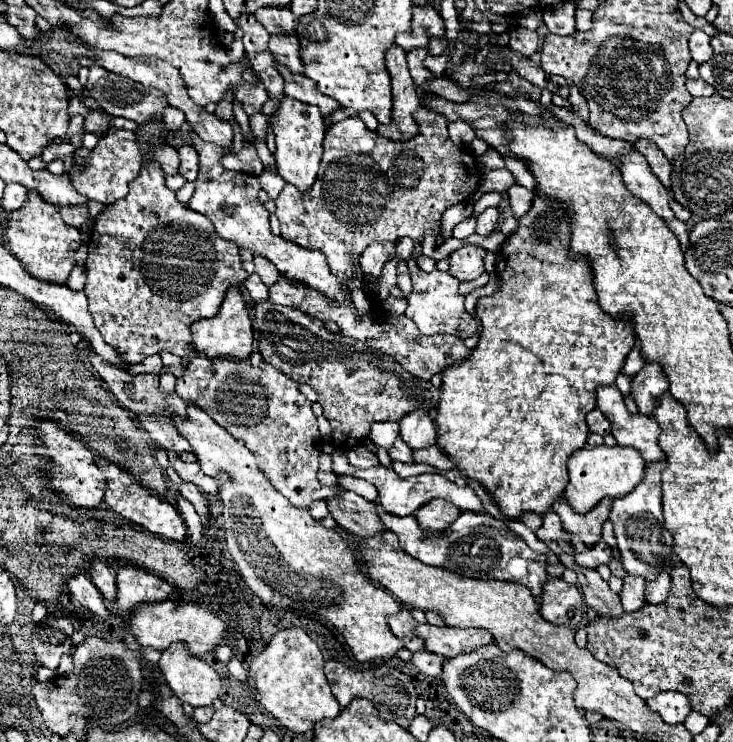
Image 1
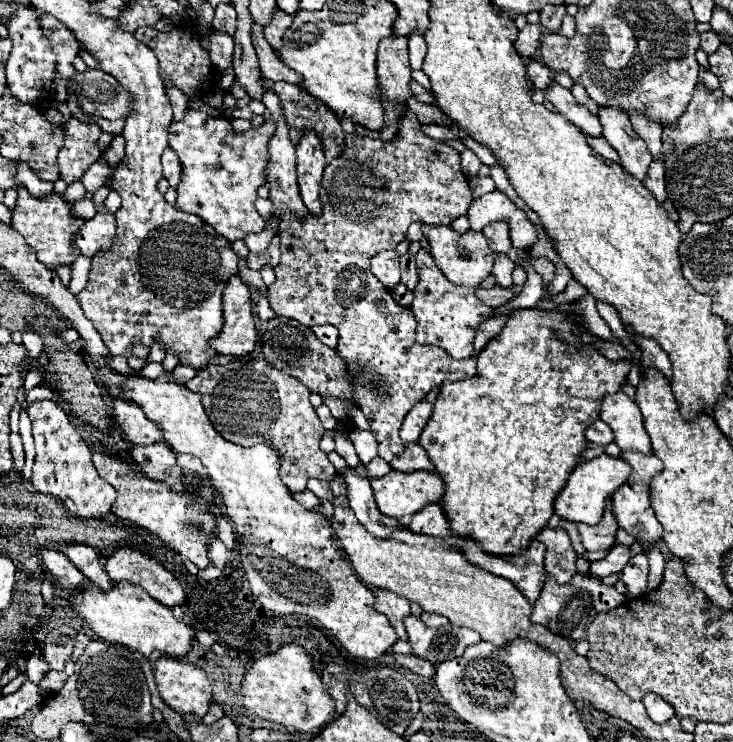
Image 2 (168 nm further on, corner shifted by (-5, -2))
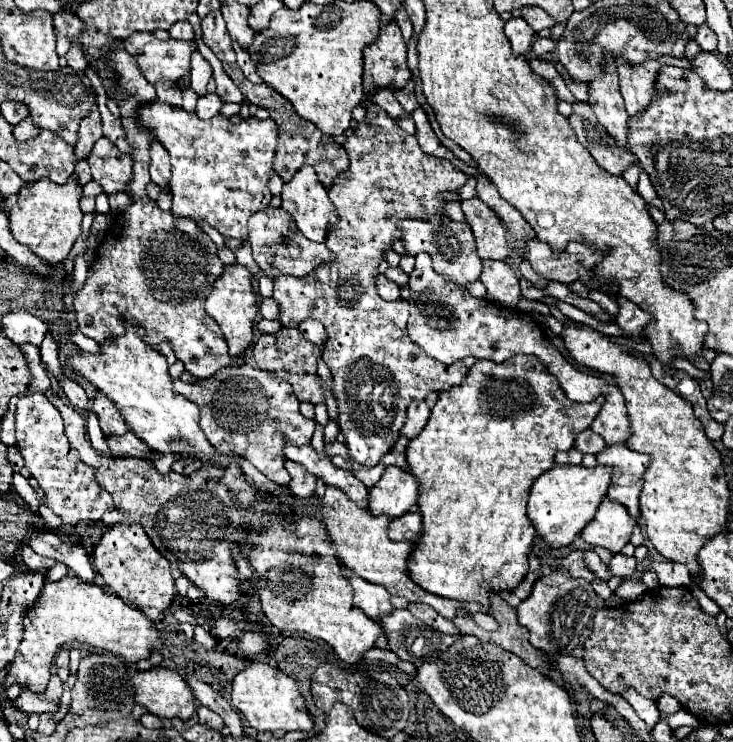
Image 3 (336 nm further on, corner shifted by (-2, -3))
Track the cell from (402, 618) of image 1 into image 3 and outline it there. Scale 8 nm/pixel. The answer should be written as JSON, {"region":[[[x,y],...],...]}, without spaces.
{"region":[[[355,574],[349,576],[349,582],[351,582],[353,590],[355,590],[355,602],[357,602],[357,606],[369,618],[373,618],[373,620],[379,622],[383,614],[389,614],[389,612],[395,610],[393,604],[391,604],[391,594],[383,586],[371,584],[371,582],[355,576]]]}

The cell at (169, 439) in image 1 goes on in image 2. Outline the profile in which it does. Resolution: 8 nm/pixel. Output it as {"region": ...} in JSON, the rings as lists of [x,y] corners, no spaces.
{"region":[[[112,399],[112,419],[114,425],[122,431],[124,439],[134,445],[150,445],[162,441],[162,431],[144,417],[138,405],[130,401]]]}

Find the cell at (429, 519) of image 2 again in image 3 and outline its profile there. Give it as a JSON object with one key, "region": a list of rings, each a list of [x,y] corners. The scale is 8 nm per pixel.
{"region":[[[419,512],[403,514],[401,518],[395,518],[389,526],[389,538],[391,540],[409,540],[415,542],[423,534],[423,520]]]}

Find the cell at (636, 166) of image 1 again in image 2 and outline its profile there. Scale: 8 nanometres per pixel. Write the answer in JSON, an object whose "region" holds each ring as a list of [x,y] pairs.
{"region":[[[600,107],[598,119],[604,127],[604,139],[616,149],[620,155],[622,167],[634,175],[636,179],[644,179],[648,165],[652,163],[652,155],[648,153],[648,147],[640,137],[636,137],[636,131],[630,125],[628,113],[622,109],[608,109]]]}

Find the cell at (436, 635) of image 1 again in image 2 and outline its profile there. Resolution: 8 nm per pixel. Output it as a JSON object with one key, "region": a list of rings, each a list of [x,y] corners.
{"region":[[[412,615],[404,617],[404,627],[412,645],[412,655],[422,657],[432,665],[444,659],[460,657],[464,653],[464,647],[480,641],[480,635],[472,629],[454,627],[454,625],[432,629]]]}

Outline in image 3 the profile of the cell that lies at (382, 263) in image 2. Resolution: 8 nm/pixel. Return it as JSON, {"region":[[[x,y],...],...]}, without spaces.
{"region":[[[379,274],[377,276],[377,292],[383,300],[397,300],[401,294],[399,294],[399,286],[395,282],[391,282],[385,274]]]}

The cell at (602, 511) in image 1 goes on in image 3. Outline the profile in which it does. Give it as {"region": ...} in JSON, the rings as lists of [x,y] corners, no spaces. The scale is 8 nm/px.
{"region":[[[605,498],[597,508],[593,522],[589,522],[589,526],[585,526],[585,530],[581,532],[581,538],[593,548],[601,546],[617,554],[629,542],[629,536],[635,524],[637,522],[629,518],[629,512],[625,510],[625,506]]]}

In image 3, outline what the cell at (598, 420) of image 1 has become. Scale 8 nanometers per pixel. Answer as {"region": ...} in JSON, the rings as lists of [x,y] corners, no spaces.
{"region":[[[585,430],[575,438],[575,448],[583,454],[591,452],[591,454],[599,454],[605,448],[605,440],[599,434],[593,434],[593,430]]]}

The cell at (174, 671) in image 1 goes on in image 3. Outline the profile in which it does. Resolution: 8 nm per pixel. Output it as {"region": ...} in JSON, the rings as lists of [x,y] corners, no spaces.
{"region":[[[149,668],[131,678],[137,704],[145,706],[159,718],[189,720],[195,710],[195,696],[185,678],[171,668]]]}

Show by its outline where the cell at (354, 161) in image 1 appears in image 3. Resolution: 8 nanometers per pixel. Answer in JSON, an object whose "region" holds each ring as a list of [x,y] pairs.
{"region":[[[375,104],[367,106],[367,122],[359,122],[357,130],[345,140],[343,146],[351,160],[349,168],[343,170],[327,188],[329,200],[333,202],[339,216],[339,222],[329,228],[325,238],[325,246],[333,252],[335,260],[319,264],[313,272],[301,278],[291,274],[275,276],[273,298],[279,304],[279,320],[285,328],[299,324],[305,318],[317,318],[323,322],[329,334],[323,350],[323,360],[333,374],[333,392],[339,406],[339,426],[347,438],[345,444],[349,456],[355,462],[371,468],[395,446],[399,430],[405,422],[405,410],[411,400],[425,398],[429,392],[441,392],[451,386],[457,386],[469,374],[469,368],[462,361],[447,366],[429,358],[407,334],[409,302],[405,298],[391,302],[383,300],[375,290],[379,262],[391,250],[391,244],[395,240],[401,240],[397,220],[427,220],[431,216],[447,216],[447,202],[443,194],[457,192],[465,184],[467,174],[455,168],[449,160],[425,154],[419,148],[417,138],[401,130],[397,120]]]}

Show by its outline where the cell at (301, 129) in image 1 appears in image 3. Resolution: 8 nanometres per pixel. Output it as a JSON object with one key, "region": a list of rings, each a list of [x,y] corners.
{"region":[[[303,166],[291,182],[287,182],[283,186],[283,192],[281,192],[281,206],[293,216],[293,220],[297,222],[297,228],[313,242],[323,242],[325,240],[325,234],[327,234],[327,228],[337,222],[337,212],[333,212],[333,206],[331,206],[331,200],[327,198],[327,190],[325,186],[319,182],[317,178],[317,172],[313,166]]]}

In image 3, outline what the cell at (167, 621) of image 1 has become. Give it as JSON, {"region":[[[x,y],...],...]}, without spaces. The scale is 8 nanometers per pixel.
{"region":[[[66,575],[59,582],[45,582],[41,596],[27,612],[23,642],[15,660],[7,666],[5,686],[17,682],[19,686],[29,686],[33,692],[43,692],[51,676],[49,668],[57,648],[69,642],[91,644],[97,650],[139,662],[149,658],[153,650],[159,650],[165,640],[161,638],[161,632],[155,628],[155,624],[139,608],[131,606],[117,594],[103,590],[101,586]]]}

